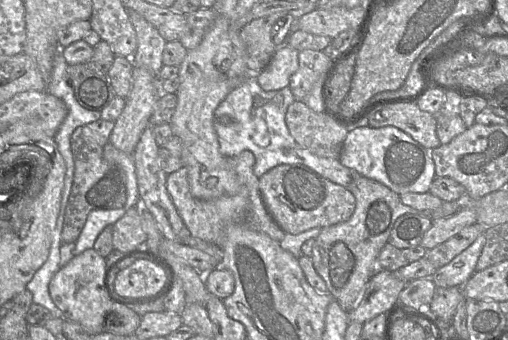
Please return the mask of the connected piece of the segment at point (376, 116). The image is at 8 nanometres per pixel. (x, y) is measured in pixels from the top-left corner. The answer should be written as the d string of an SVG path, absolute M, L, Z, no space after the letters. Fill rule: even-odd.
M416 103L380 106L374 109L367 118L370 127L396 127L426 149L434 149L441 145L436 134L436 116L420 110Z

